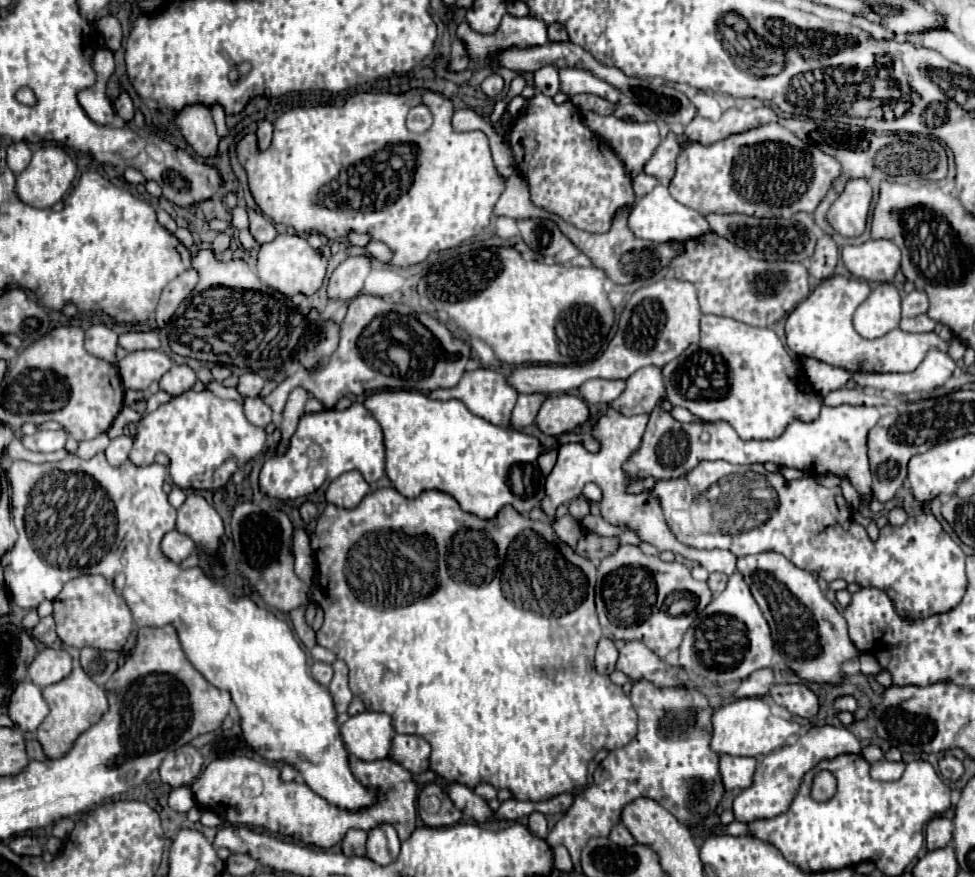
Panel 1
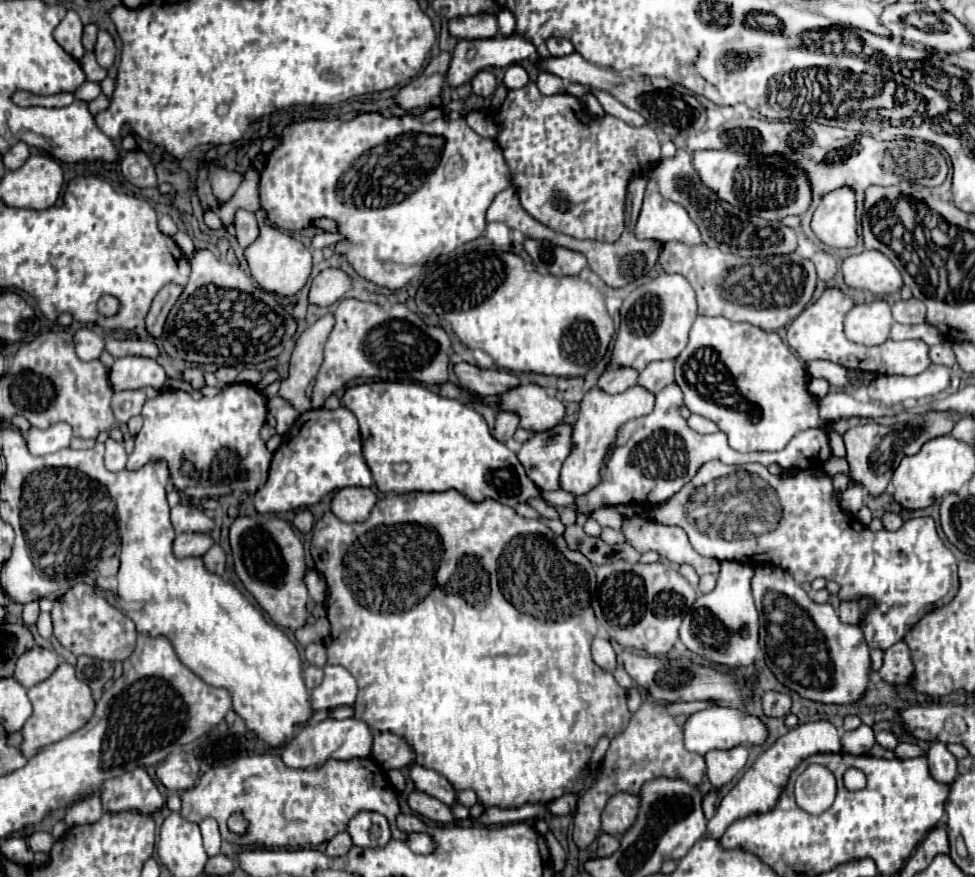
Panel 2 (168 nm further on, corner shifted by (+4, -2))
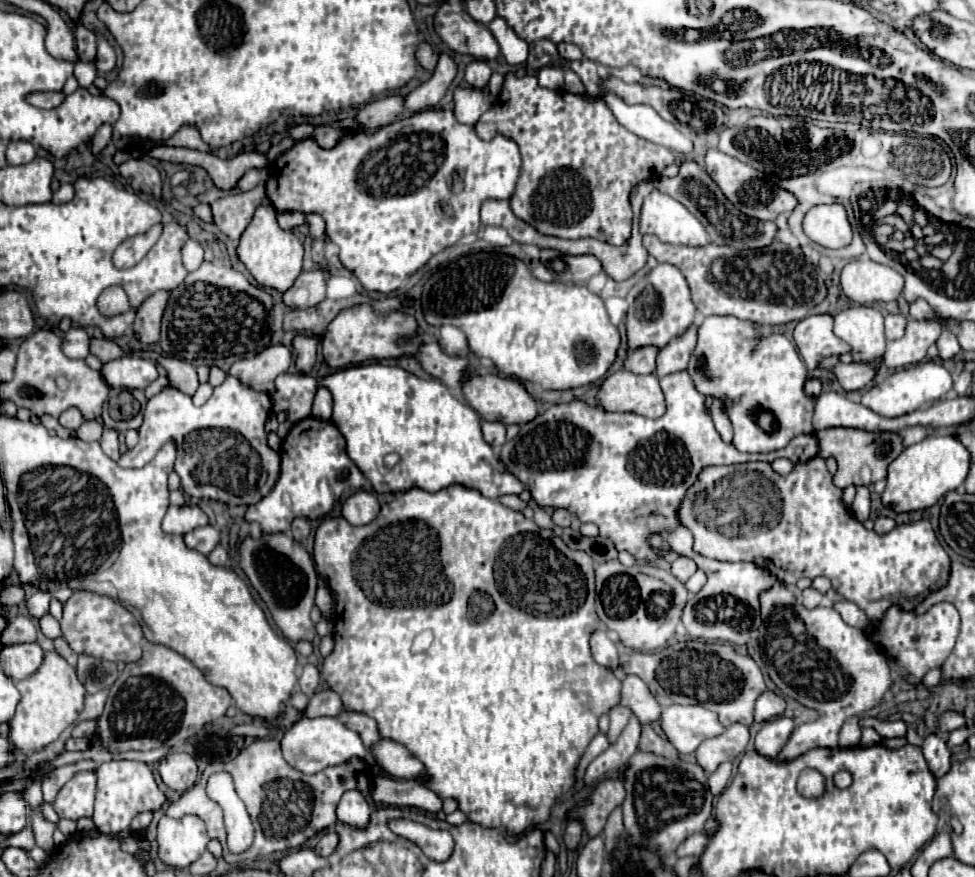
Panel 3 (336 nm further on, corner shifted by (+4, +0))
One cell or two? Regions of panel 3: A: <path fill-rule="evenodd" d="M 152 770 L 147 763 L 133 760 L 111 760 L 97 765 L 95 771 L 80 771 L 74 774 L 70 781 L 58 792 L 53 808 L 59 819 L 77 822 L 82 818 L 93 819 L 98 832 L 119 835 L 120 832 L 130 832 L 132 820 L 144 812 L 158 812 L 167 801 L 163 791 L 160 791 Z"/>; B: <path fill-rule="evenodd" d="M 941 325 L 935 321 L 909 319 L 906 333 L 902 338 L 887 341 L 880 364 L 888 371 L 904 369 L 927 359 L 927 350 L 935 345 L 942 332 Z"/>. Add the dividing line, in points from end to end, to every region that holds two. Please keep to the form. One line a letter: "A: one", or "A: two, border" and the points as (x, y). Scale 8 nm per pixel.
A: two, border (95, 771), (96, 789), (92, 808), (93, 818)
B: one

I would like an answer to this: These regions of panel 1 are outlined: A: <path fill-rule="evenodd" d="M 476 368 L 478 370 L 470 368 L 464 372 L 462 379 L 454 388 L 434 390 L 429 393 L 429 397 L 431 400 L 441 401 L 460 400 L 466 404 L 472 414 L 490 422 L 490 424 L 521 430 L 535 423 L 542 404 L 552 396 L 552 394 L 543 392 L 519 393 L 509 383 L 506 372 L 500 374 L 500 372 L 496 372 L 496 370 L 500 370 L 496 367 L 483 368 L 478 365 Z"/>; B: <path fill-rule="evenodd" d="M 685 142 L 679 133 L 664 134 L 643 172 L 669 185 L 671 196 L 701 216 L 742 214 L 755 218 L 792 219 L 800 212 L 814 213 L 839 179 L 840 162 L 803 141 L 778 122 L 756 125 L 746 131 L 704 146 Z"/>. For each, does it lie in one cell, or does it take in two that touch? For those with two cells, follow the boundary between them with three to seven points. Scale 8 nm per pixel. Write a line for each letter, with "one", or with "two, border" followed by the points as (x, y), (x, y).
A: two, border (519, 393), (511, 411), (511, 426)
B: two, border (682, 146), (676, 155), (674, 173), (668, 182), (669, 184)

